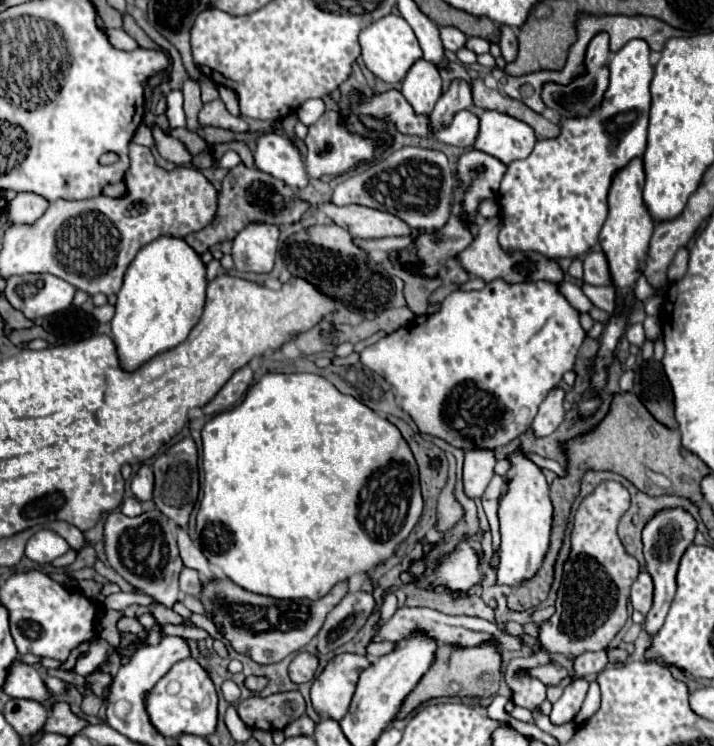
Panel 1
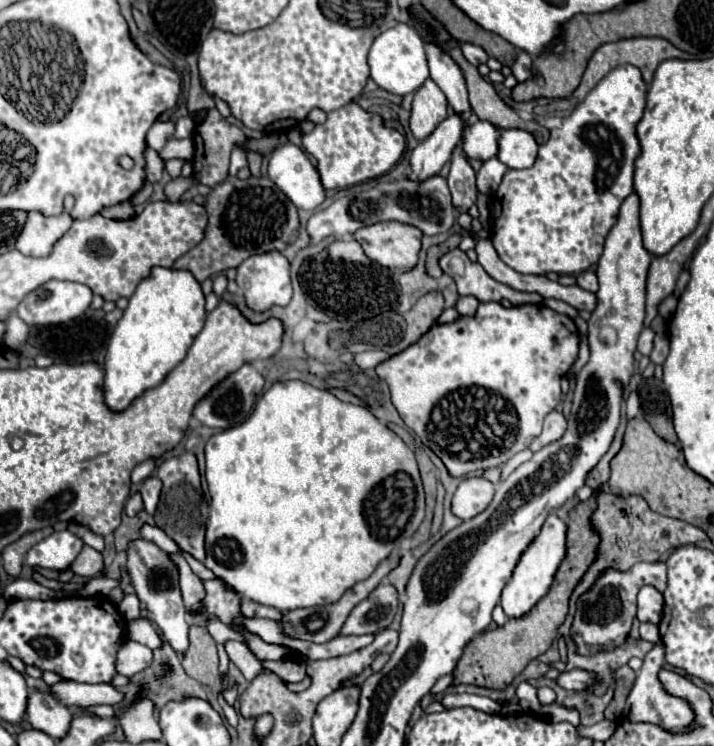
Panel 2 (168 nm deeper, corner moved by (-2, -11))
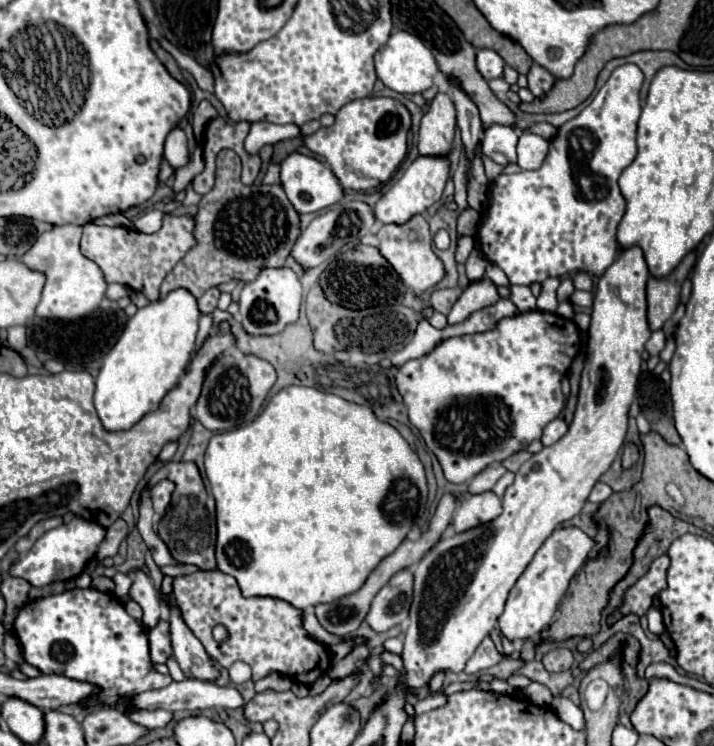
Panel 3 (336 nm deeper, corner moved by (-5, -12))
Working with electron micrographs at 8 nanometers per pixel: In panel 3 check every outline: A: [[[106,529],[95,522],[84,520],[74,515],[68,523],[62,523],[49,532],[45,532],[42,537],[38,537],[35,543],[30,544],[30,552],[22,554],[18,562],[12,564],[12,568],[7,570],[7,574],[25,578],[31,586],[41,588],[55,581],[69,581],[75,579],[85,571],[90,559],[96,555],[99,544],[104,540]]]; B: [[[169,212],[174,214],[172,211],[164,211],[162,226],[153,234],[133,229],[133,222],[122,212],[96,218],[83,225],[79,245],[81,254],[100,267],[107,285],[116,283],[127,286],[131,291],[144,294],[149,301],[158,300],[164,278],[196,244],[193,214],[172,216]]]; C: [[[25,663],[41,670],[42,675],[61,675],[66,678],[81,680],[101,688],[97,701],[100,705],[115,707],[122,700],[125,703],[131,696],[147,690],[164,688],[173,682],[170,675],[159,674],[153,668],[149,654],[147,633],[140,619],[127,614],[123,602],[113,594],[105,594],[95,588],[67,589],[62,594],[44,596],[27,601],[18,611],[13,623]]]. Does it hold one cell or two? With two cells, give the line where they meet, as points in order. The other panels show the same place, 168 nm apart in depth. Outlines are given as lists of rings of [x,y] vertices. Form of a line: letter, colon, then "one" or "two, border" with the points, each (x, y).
A: one
B: two, border (93, 220), (98, 224), (130, 227), (132, 229)
C: one

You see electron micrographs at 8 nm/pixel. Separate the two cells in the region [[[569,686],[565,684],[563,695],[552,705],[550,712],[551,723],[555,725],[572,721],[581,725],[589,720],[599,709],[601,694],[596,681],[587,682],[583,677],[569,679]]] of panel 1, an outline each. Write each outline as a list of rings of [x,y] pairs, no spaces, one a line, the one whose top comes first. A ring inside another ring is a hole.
[[[577,677],[575,680],[569,679],[567,683],[569,686],[565,684],[563,695],[552,705],[550,720],[555,725],[573,721],[575,714],[583,705],[590,685],[583,677]]]
[[[596,681],[591,682],[589,685],[589,689],[586,695],[586,698],[583,701],[583,705],[575,714],[573,718],[573,723],[578,725],[583,724],[586,720],[589,720],[595,712],[599,709],[599,705],[601,703],[601,694],[599,685],[596,684]]]

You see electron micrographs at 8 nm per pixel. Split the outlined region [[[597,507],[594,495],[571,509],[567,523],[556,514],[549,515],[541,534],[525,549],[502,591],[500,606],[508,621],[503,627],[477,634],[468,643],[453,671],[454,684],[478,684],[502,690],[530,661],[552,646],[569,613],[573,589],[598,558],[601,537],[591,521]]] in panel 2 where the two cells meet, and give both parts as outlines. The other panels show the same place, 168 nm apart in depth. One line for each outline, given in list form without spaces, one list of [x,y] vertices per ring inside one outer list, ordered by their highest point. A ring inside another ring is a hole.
[[[594,495],[571,509],[566,523],[568,528],[567,555],[561,562],[548,595],[545,595],[528,615],[524,615],[524,618],[508,619],[503,627],[477,634],[476,638],[473,638],[464,649],[464,655],[457,663],[456,671],[453,671],[454,684],[478,684],[502,690],[525,669],[530,661],[545,653],[552,646],[551,643],[560,635],[559,628],[569,613],[569,597],[573,589],[577,587],[577,583],[583,579],[586,571],[598,558],[601,537],[593,528],[591,521],[597,507]]]
[[[549,515],[541,529],[541,534],[535,538],[531,545],[521,555],[520,562],[513,570],[511,579],[505,585],[500,598],[500,606],[508,619],[524,618],[552,587],[556,573],[567,555],[568,528],[565,521],[556,515]]]

